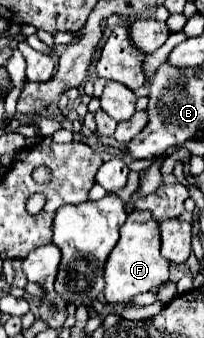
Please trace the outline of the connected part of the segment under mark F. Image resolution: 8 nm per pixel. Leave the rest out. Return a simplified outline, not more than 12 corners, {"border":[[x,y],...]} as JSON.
{"border":[[133,211],[103,267],[107,303],[159,289],[159,223]]}

